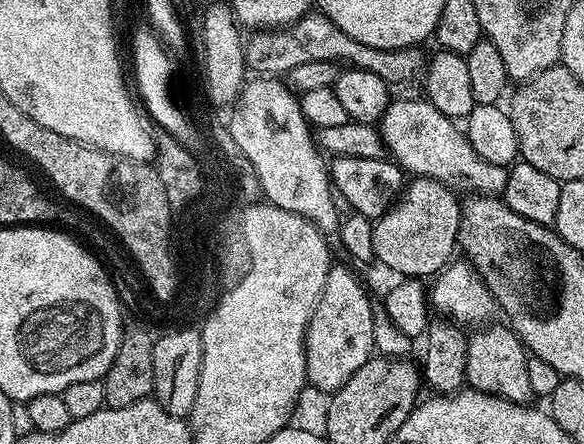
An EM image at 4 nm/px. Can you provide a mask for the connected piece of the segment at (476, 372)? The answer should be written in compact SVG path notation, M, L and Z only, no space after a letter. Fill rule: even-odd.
M491 323L482 331L470 334L467 343L466 384L476 393L488 393L490 397L500 397L518 405L528 404L535 397L533 387L529 387L527 358L529 356L515 330L506 324Z

